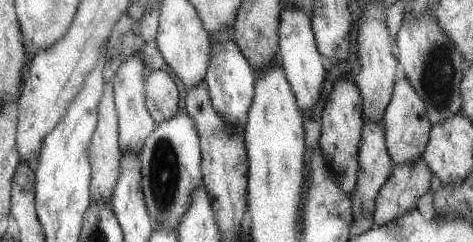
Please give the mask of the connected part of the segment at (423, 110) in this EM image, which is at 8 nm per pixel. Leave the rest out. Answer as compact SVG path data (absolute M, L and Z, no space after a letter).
M405 75L394 81L392 96L384 111L382 124L384 125L387 151L393 165L415 163L417 159L422 158L433 125L429 123L427 107L423 103L423 99L413 91L413 85L409 83L409 79L405 79Z

